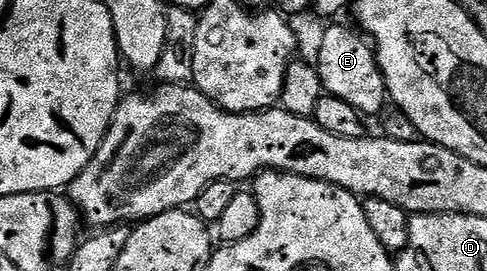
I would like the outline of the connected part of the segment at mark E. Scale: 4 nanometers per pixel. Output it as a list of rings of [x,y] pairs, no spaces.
[[[337,23],[322,33],[315,66],[324,94],[339,97],[339,101],[347,101],[347,105],[360,111],[362,116],[377,117],[387,106],[385,78],[377,63],[377,52],[374,51],[372,42],[360,30],[350,27]]]

